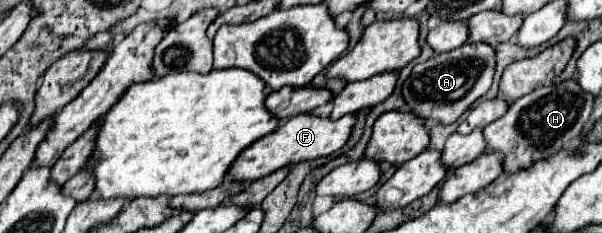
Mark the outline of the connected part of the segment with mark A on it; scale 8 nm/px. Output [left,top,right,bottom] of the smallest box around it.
[403,43,495,123]

